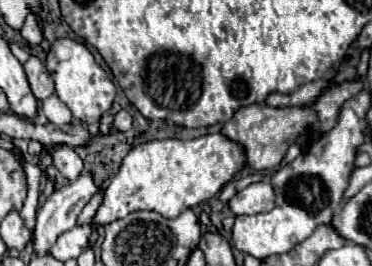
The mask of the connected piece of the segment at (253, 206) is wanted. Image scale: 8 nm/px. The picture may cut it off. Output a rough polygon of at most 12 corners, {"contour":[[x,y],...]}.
{"contour":[[249,185],[229,201],[235,215],[275,207],[273,185]]}

